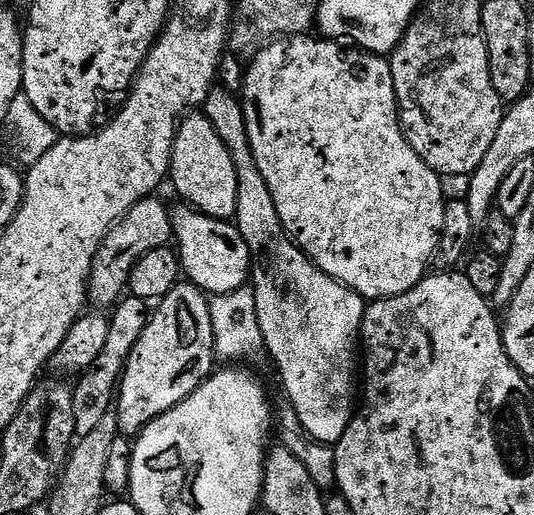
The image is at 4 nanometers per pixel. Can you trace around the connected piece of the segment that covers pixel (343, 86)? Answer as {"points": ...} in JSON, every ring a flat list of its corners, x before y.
{"points":[[304,36,277,38,247,65,242,85,242,103,244,125,250,140,250,150,254,154,254,162,258,162,258,170,262,170,262,178,266,178,270,186,270,198,274,198,278,218,282,222,284,231,288,233,288,239,297,248,301,248,313,264,317,264,326,275,337,280,339,284,344,284,353,292,363,296,365,301,389,300,391,296,401,296,414,286,418,286,418,282,424,279,436,254,446,203,442,194,440,176,430,166,426,166,426,162,422,162,418,154,414,154,408,139,400,129,400,113,396,107,391,63,383,56,363,50,347,52,340,45,343,43,332,38,308,39,312,38]]}

